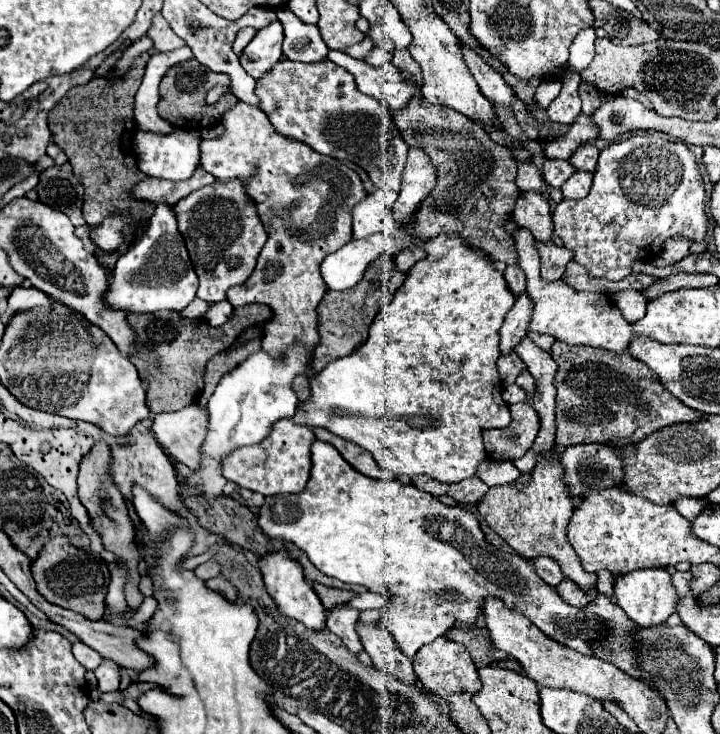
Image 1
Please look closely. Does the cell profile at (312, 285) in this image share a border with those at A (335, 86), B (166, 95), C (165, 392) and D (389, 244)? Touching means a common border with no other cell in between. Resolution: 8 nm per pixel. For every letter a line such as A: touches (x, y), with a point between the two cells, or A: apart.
A: touches (296, 139)
B: touches (227, 110)
C: touches (261, 303)
D: touches (323, 260)

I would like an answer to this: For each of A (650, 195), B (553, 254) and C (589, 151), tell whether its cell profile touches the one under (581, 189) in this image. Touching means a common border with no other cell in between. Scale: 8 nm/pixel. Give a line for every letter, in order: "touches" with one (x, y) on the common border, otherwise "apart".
A: touches (586, 195)
B: apart
C: touches (585, 170)

